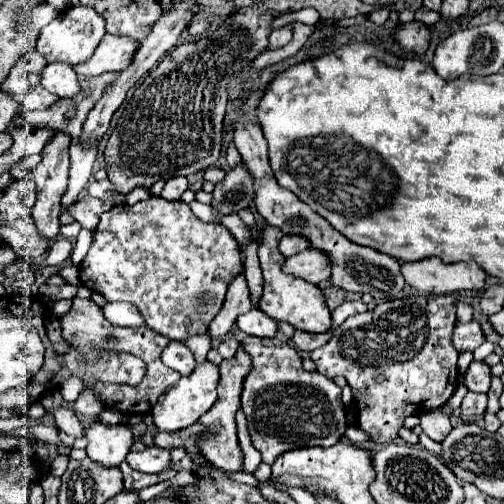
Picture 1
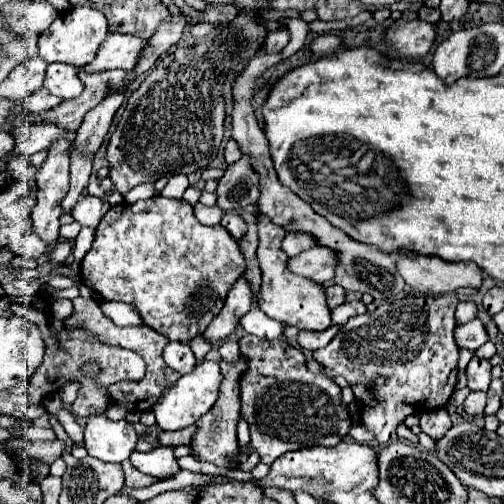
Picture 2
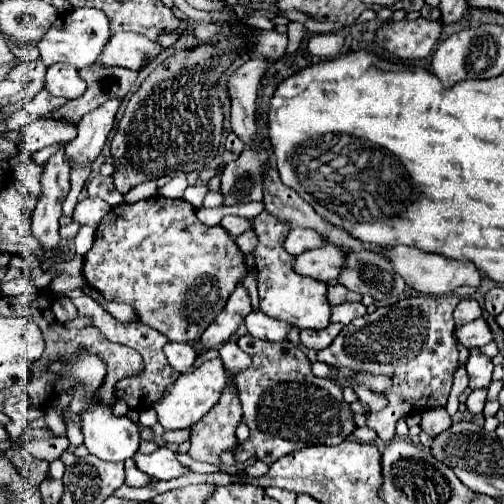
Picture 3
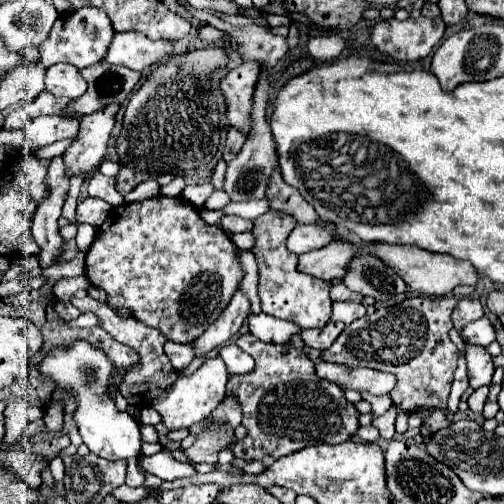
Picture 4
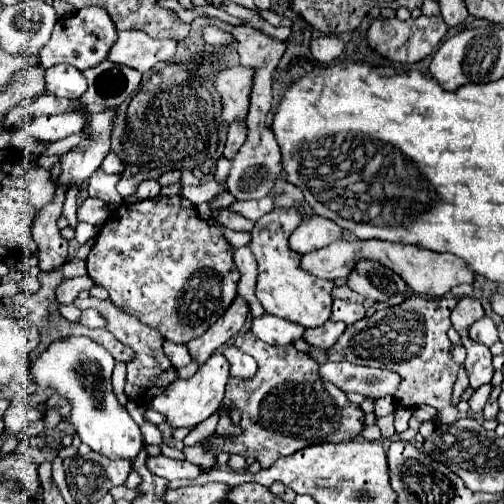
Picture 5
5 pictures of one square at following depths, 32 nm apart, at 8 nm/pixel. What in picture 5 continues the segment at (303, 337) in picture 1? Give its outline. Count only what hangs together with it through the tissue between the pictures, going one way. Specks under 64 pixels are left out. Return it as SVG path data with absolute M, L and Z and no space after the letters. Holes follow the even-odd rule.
M328 320L328 322L326 322L324 326L320 326L320 328L310 328L310 330L306 330L304 340L306 340L308 344L312 344L314 348L328 350L328 348L332 348L332 344L336 344L336 340L342 336L344 330L346 330L346 324Z

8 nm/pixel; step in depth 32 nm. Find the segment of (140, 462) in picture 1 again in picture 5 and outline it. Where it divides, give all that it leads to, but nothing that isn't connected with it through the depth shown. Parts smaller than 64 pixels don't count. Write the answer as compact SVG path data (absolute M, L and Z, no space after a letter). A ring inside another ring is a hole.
M152 456L148 458L148 468L166 480L194 480L204 474L204 470L192 462L186 460L172 460L166 456Z

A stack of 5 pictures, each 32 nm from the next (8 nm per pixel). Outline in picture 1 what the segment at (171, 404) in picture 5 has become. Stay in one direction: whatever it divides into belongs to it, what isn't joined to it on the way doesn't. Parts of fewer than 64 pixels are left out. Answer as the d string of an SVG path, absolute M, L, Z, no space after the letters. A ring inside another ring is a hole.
M212 362L198 364L192 374L182 376L172 388L168 388L168 392L164 392L164 396L160 396L160 400L152 408L154 424L162 432L176 432L176 430L182 430L182 428L196 424L198 418L204 412L208 412L212 408L212 404L216 402L216 388L220 382L218 378L220 378L220 372L218 372L216 364L212 364Z

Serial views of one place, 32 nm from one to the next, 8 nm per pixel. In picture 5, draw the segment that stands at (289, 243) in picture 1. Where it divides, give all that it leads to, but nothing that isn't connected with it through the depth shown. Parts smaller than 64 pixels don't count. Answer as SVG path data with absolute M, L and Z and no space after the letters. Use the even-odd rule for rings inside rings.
M312 214L312 220L302 220L302 224L292 232L290 248L300 254L308 254L312 250L324 248L342 238L344 238L344 232L338 224L334 224L324 216Z

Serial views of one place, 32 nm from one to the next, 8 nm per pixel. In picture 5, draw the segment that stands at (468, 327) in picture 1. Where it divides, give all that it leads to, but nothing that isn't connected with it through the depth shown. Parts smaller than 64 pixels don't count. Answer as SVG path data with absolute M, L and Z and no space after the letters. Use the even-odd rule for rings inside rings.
M484 316L482 320L478 320L476 324L472 324L470 328L470 336L478 342L482 342L484 346L492 346L494 342L498 342L498 330L496 330L496 324L492 318Z

